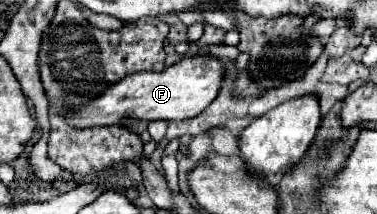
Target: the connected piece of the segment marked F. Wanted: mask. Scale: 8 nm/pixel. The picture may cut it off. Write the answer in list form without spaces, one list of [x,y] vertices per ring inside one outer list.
[[[185,55],[181,61],[163,69],[161,73],[137,73],[121,79],[101,93],[101,99],[91,101],[87,107],[71,115],[75,127],[95,127],[113,125],[123,117],[137,119],[165,119],[165,121],[185,121],[197,117],[215,101],[225,81],[225,65],[213,55]]]

